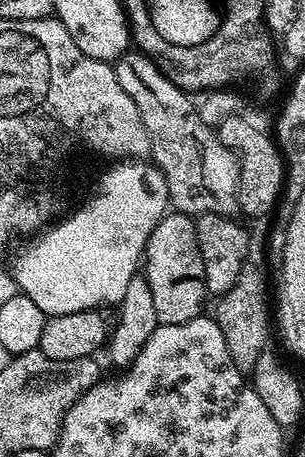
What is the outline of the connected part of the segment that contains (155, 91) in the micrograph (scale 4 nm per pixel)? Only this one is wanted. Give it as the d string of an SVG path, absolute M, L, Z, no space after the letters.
M131 51L120 57L118 61L114 62L113 68L121 87L137 103L143 122L151 132L154 144L157 146L153 153L153 161L167 177L170 204L178 212L188 215L201 213L238 214L240 212L239 158L230 144L224 141L212 126L210 129L203 122L202 115L195 110L194 103L187 98L190 96L175 86L150 56L139 51Z

